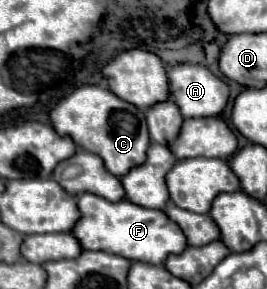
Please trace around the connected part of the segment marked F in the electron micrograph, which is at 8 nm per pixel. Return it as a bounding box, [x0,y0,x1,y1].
[72,194,188,264]

